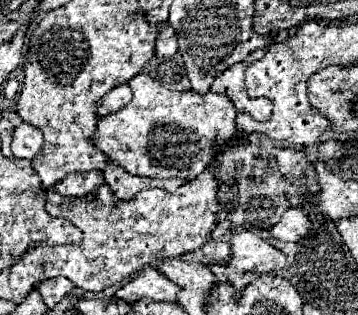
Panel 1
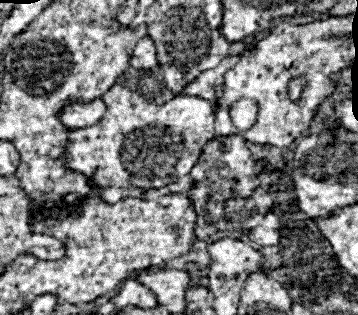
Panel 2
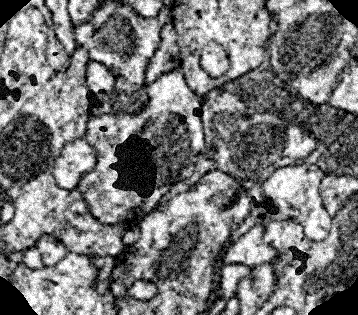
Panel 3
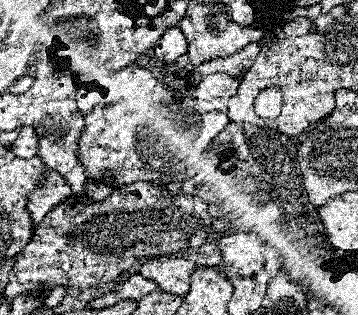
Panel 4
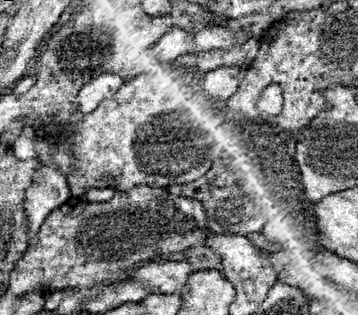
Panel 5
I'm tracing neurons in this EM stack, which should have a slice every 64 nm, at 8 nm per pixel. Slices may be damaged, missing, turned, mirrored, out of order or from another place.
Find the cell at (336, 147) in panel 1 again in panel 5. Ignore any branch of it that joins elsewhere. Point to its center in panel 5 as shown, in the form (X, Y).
(341, 149)

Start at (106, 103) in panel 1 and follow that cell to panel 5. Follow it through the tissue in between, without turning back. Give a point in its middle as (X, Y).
(99, 89)

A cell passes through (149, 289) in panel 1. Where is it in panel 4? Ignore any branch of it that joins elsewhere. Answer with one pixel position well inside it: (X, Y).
(137, 288)

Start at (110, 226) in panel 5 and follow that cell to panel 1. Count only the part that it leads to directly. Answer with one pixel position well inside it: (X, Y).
(121, 240)

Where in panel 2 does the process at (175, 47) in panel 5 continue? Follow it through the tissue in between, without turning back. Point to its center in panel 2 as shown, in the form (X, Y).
(145, 56)

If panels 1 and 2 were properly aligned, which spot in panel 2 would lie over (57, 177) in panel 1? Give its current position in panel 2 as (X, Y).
(39, 194)

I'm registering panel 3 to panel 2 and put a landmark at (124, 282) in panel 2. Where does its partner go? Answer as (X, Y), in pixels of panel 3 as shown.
(223, 269)

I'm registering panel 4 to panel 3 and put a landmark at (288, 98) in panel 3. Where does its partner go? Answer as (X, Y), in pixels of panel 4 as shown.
(295, 181)

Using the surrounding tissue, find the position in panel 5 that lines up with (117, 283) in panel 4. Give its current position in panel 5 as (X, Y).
(118, 285)

